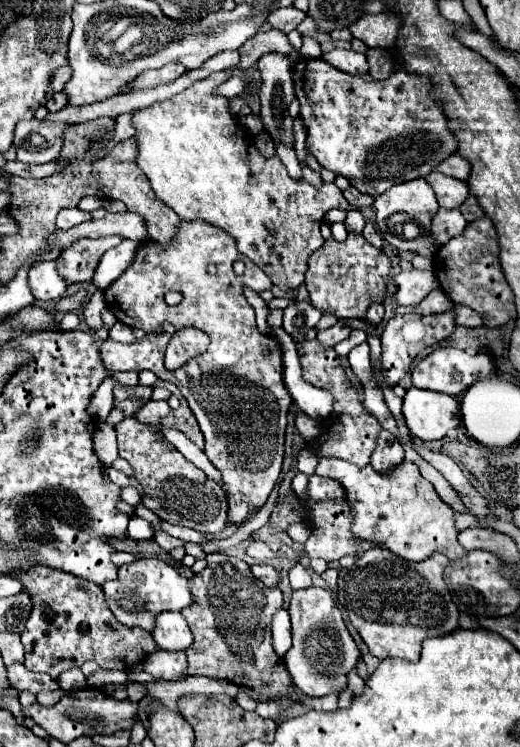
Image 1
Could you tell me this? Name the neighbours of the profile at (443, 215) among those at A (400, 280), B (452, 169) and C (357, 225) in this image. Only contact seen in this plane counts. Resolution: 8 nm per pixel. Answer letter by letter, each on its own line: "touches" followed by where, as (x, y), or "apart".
A: apart
B: apart
C: apart

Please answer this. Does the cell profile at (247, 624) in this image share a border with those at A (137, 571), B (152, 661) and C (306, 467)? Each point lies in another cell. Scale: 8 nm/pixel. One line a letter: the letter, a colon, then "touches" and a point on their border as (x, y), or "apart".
A: touches (193, 596)
B: touches (187, 663)
C: apart

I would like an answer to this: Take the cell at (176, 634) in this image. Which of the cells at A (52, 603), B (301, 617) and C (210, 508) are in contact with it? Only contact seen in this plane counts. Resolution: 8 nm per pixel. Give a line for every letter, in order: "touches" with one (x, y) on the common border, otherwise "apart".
A: touches (153, 640)
B: apart
C: apart

